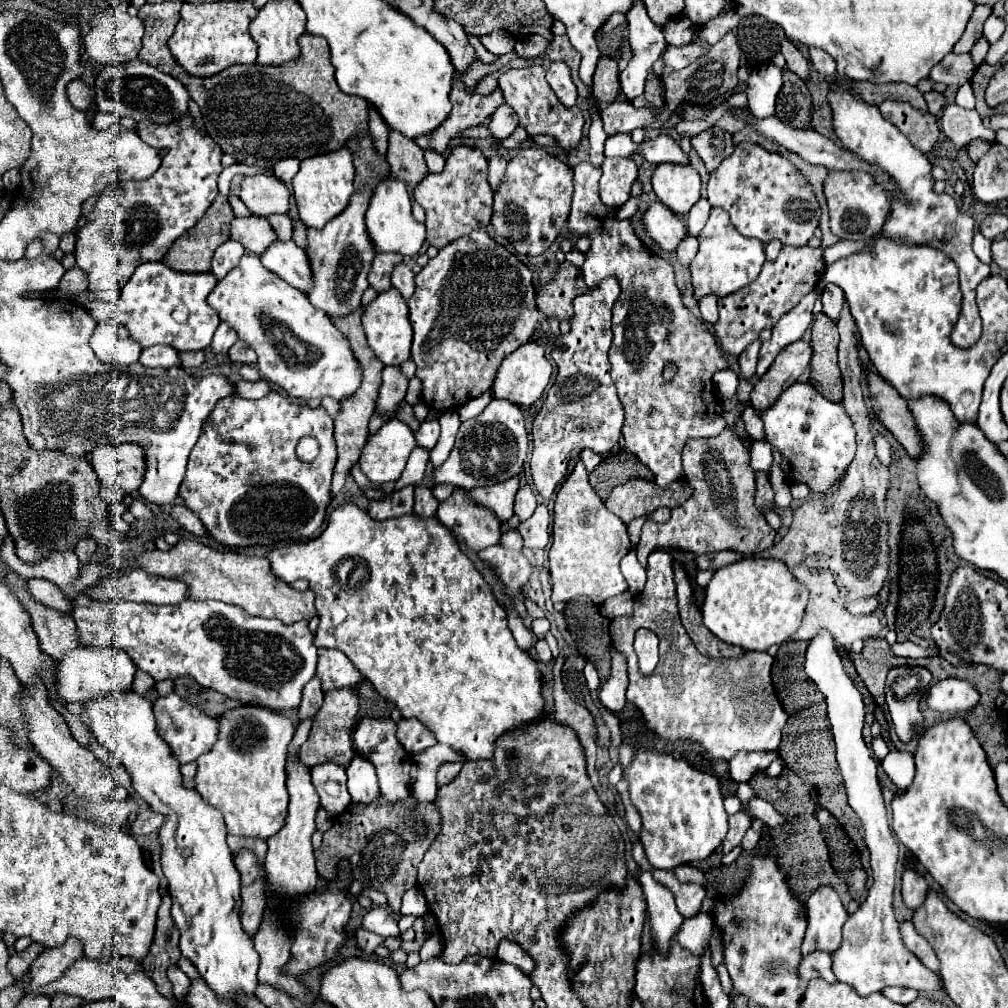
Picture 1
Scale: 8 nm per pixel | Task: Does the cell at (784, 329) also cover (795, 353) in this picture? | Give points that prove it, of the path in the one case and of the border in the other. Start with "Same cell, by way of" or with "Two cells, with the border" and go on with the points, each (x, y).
Two cells, with the border (759, 378), (767, 373), (767, 370), (773, 365), (775, 358), (789, 344), (804, 340)

